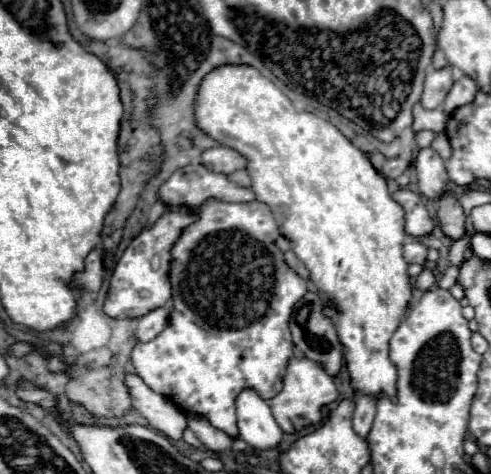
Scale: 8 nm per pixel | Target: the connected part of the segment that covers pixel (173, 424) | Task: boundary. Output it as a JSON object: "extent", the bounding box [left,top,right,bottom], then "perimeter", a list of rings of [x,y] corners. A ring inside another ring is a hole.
{"extent":[125,376,187,440],"perimeter":[[[127,376],[125,382],[131,388],[133,408],[137,408],[149,420],[151,428],[169,436],[171,440],[179,440],[187,428],[183,412],[165,396],[149,390],[149,386],[145,386],[139,376]]]}

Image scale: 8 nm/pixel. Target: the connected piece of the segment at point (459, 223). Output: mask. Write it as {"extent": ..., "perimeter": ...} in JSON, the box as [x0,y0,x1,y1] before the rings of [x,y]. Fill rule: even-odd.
{"extent":[437,190,465,238],"perimeter":[[[445,190],[443,196],[437,200],[437,220],[441,230],[449,238],[461,238],[465,232],[465,212],[455,196],[455,192]]]}

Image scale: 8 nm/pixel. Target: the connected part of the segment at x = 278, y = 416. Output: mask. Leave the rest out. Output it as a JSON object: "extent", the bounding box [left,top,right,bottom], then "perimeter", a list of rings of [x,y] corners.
{"extent":[269,356,337,432],"perimeter":[[[293,356],[287,364],[287,374],[283,378],[283,390],[269,398],[269,406],[273,410],[273,416],[281,430],[295,432],[307,424],[319,424],[321,422],[321,408],[337,398],[337,390],[333,384],[333,378],[325,374],[317,362],[305,358],[305,356]]]}

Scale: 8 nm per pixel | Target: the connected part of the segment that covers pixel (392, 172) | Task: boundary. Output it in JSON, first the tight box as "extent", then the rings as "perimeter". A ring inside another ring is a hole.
{"extent":[381,158,409,178],"perimeter":[[[391,158],[391,160],[385,162],[381,174],[387,176],[387,178],[397,178],[397,176],[401,176],[407,168],[409,168],[409,162],[407,162],[407,160],[403,160],[403,158]]]}

